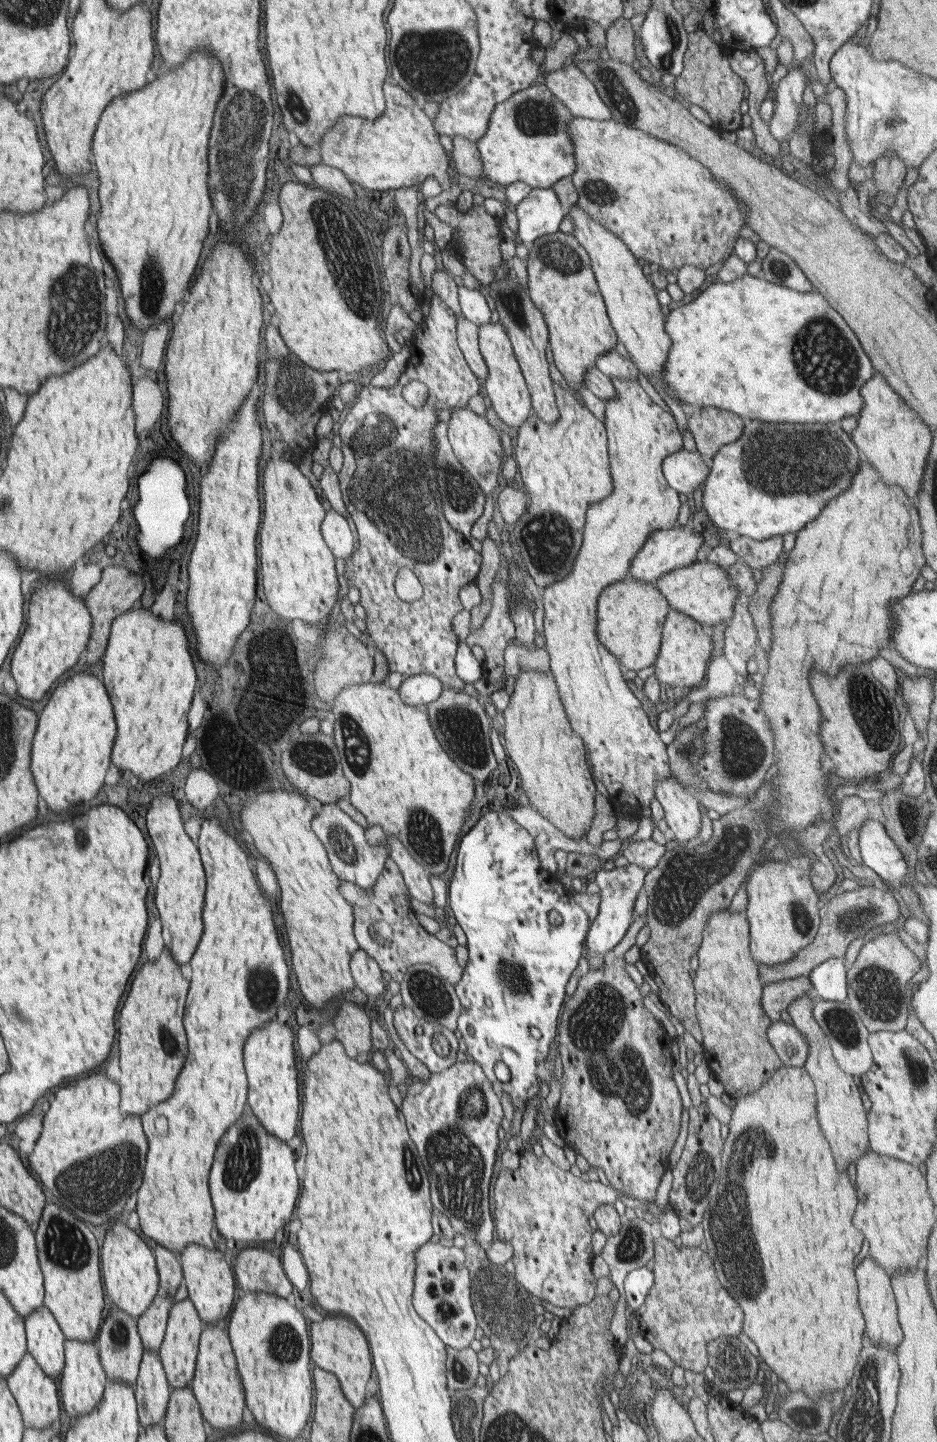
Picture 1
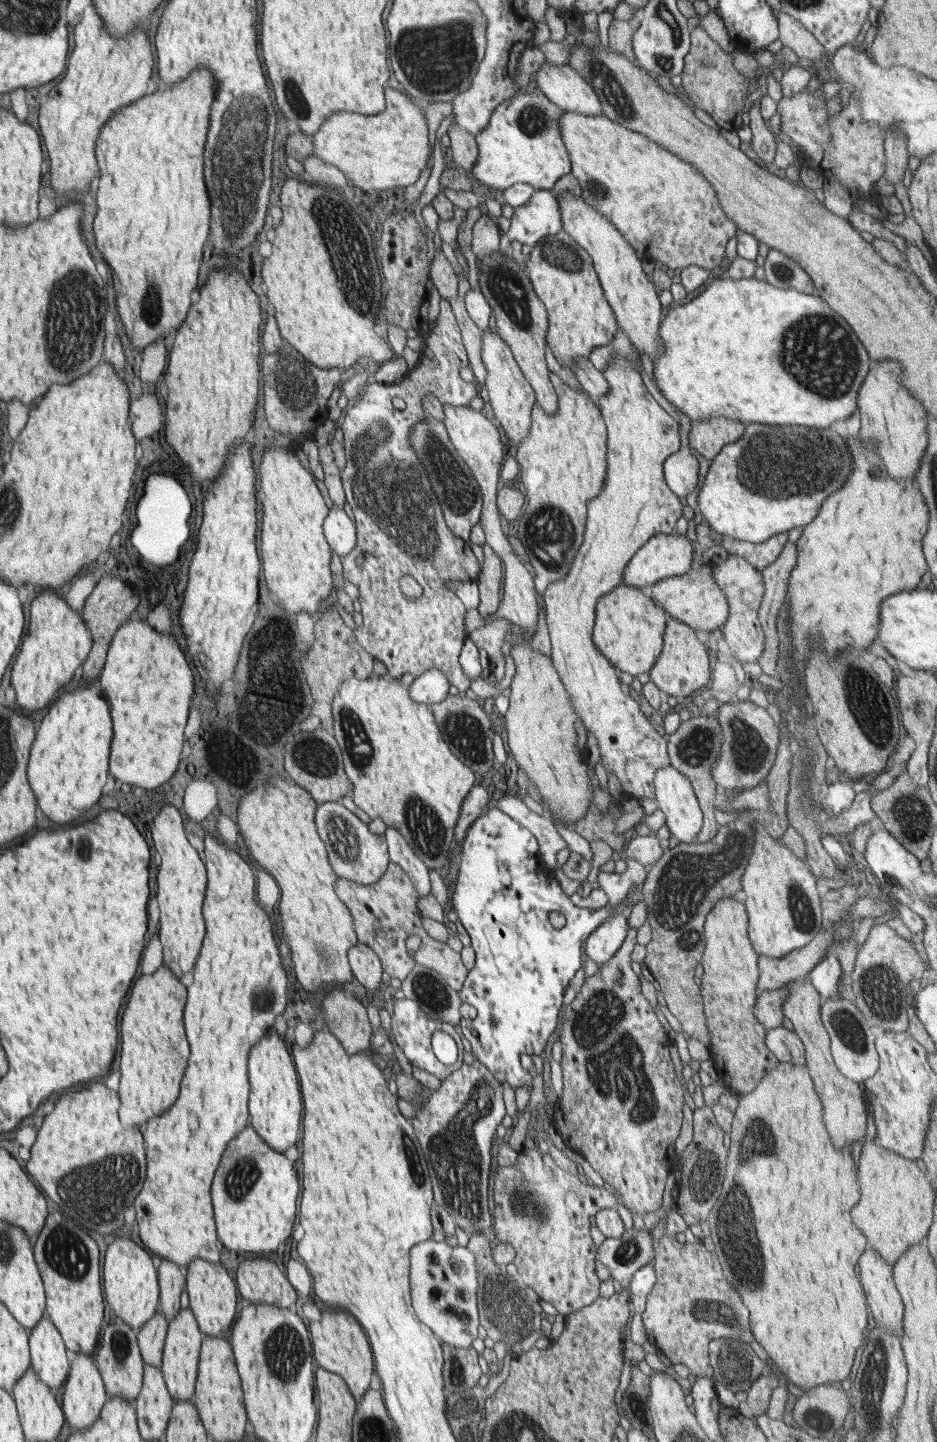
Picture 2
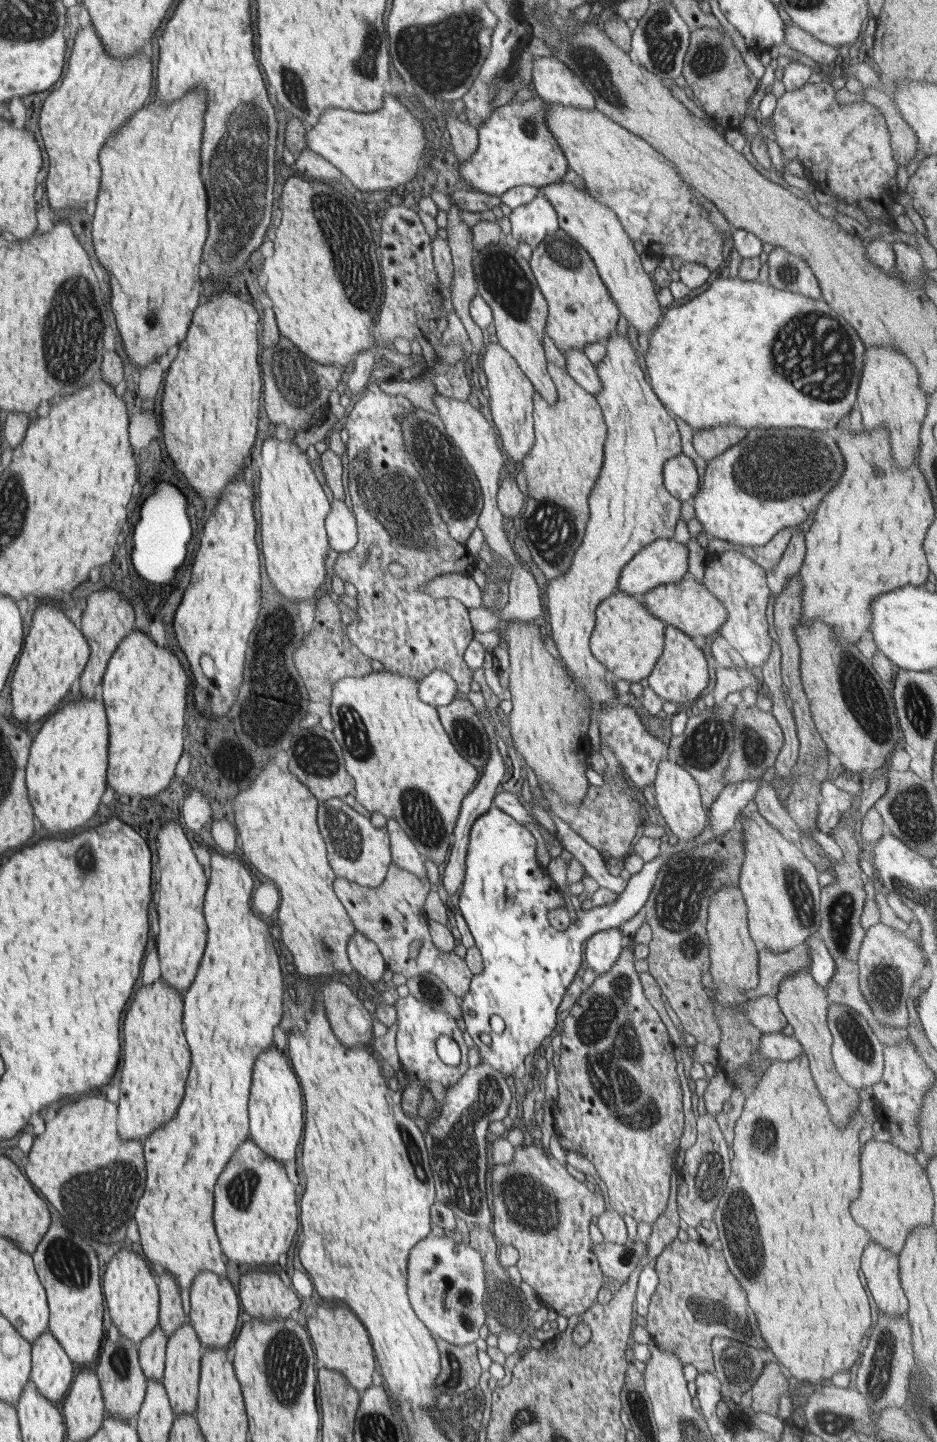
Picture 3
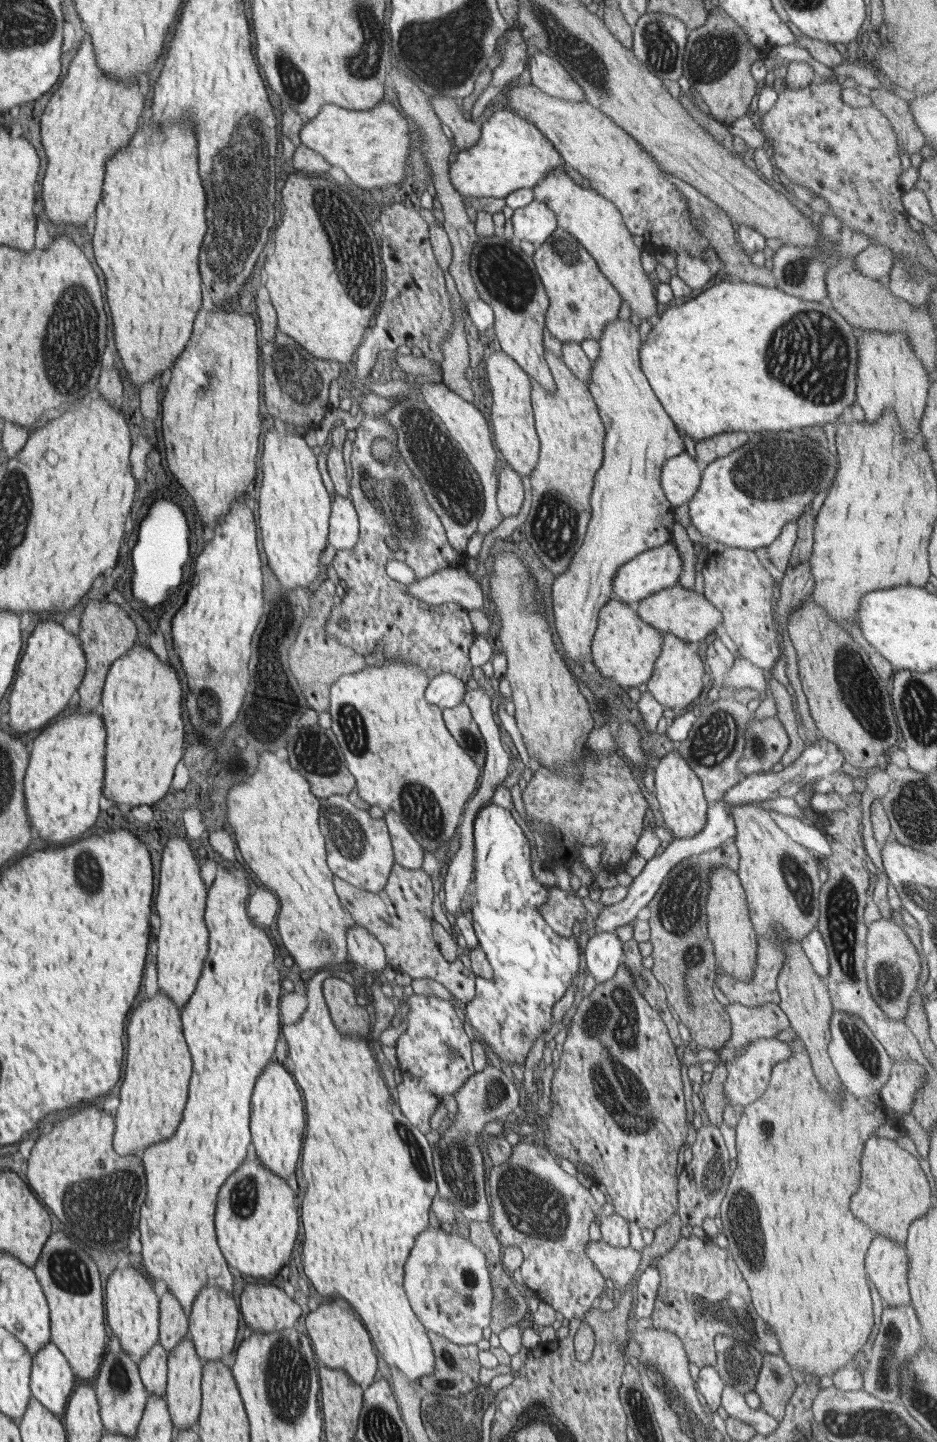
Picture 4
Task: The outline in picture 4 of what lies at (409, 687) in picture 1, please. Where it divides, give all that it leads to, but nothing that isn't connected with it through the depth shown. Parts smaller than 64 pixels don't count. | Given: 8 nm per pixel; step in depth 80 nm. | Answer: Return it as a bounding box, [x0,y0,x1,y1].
[424,673,467,710]

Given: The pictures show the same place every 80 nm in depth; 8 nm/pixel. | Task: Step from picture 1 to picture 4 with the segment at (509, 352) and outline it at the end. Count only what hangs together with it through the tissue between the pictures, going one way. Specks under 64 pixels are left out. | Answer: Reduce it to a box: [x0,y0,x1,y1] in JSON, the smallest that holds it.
[481,349,540,476]

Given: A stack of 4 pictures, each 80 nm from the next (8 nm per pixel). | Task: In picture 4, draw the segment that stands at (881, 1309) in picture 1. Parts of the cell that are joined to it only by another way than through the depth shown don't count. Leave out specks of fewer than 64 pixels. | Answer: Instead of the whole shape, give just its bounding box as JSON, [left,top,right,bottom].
[866,1234,910,1307]

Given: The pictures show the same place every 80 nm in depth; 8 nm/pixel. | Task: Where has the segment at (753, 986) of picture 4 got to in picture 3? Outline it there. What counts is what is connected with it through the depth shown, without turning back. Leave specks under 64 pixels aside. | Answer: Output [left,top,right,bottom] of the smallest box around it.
[746,946,811,1000]

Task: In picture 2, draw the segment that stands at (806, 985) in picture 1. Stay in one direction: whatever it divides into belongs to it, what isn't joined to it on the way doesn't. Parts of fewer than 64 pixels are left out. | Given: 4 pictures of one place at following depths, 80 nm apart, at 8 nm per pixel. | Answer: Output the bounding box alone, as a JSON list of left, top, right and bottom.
[753,985,787,1031]

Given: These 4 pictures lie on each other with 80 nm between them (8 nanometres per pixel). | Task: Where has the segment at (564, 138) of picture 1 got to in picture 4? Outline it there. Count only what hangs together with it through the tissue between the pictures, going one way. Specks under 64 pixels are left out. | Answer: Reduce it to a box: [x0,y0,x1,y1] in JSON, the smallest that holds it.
[449,109,566,200]

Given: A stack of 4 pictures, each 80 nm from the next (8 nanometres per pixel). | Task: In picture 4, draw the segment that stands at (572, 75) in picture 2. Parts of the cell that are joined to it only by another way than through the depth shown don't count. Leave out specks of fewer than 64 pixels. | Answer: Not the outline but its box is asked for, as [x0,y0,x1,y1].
[527,50,586,102]

